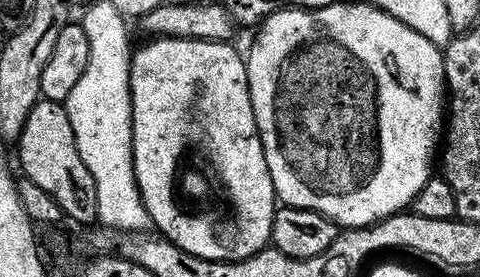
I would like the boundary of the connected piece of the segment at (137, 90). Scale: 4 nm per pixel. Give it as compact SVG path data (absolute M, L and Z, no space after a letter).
M175 36L147 39L143 48L135 47L130 57L130 101L132 102L132 158L134 177L140 198L150 215L150 223L161 235L180 250L196 254L196 258L209 260L243 260L270 244L270 231L274 210L242 210L228 208L228 216L202 216L188 210L178 216L174 200L170 200L170 180L174 176L174 162L186 162L186 152L220 152L234 192L242 186L272 186L268 162L260 142L252 98L248 90L248 74L243 53L238 53L233 43L217 40L181 40Z

